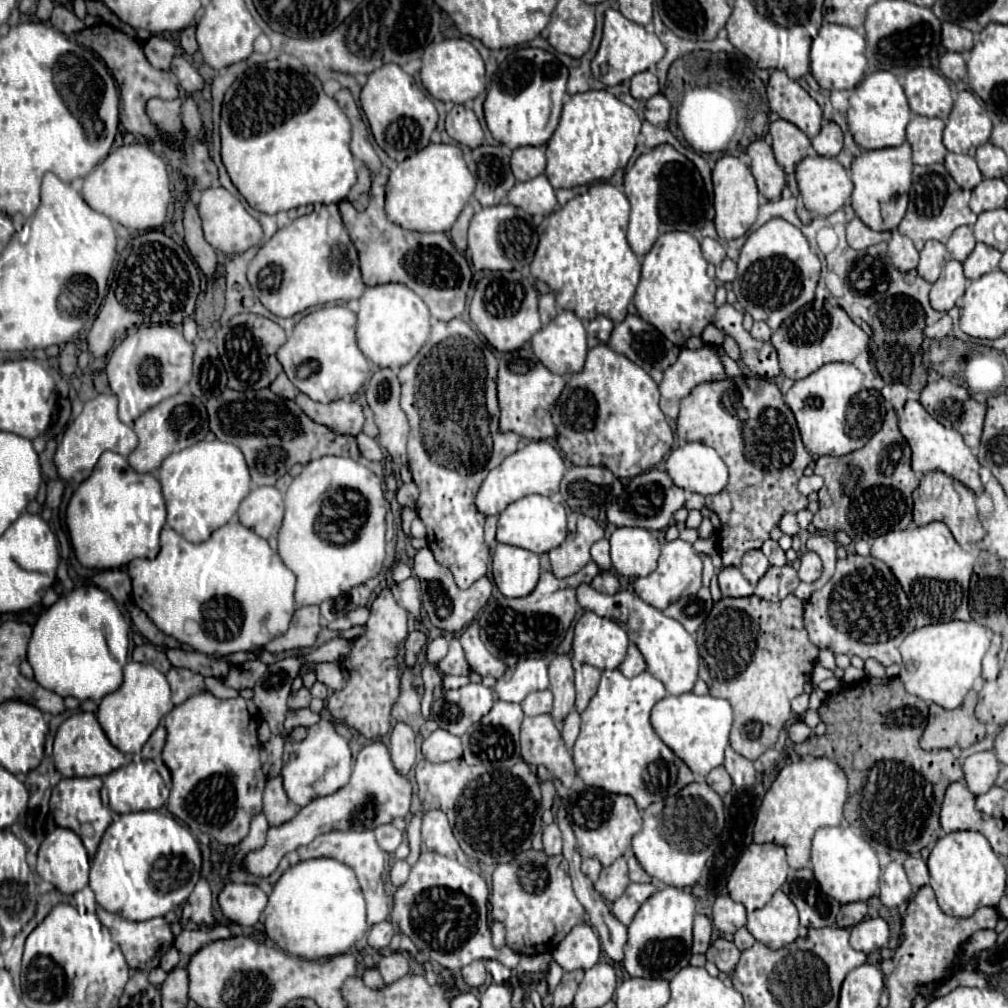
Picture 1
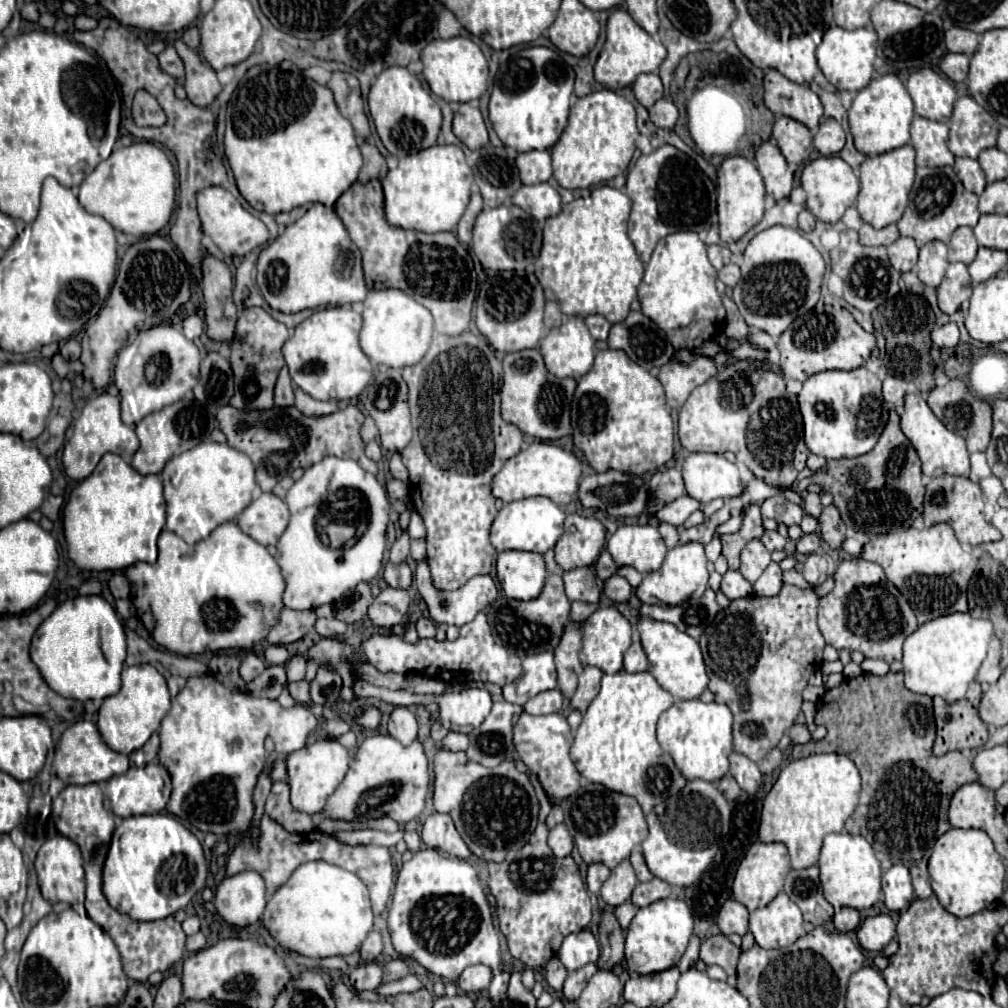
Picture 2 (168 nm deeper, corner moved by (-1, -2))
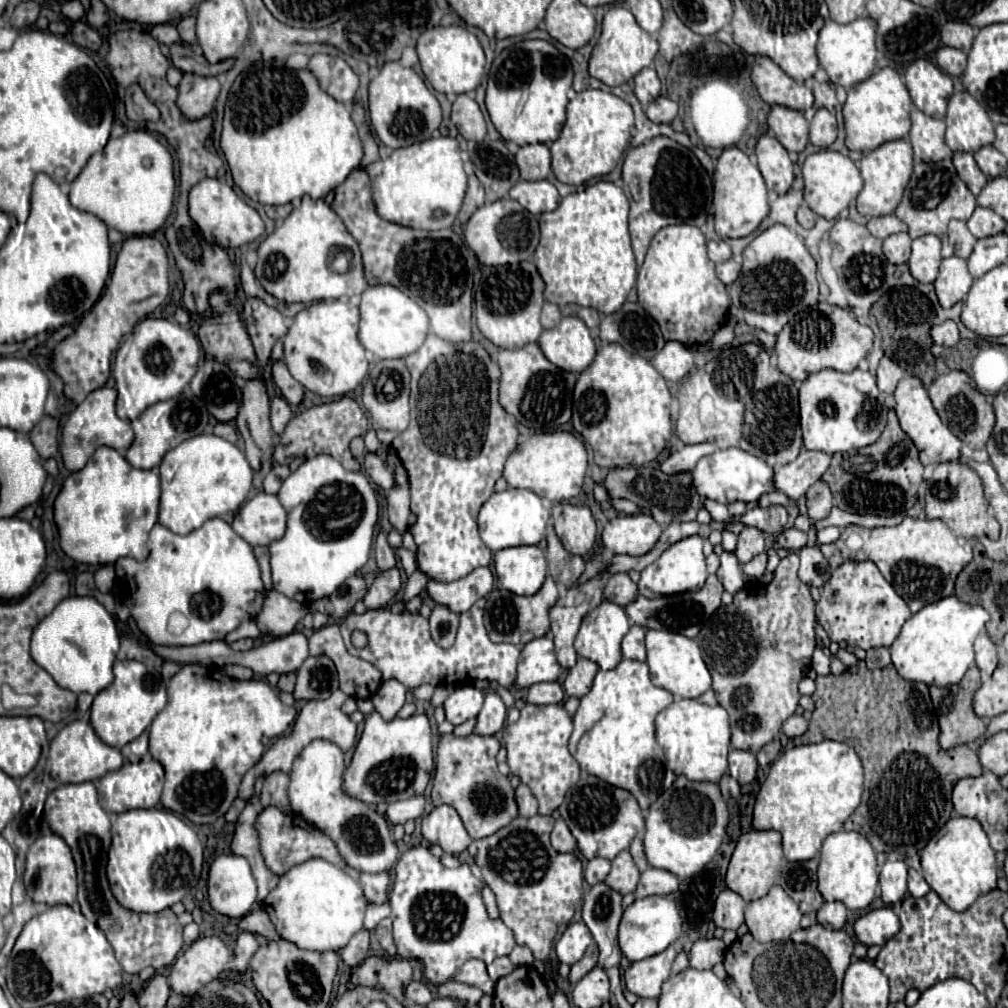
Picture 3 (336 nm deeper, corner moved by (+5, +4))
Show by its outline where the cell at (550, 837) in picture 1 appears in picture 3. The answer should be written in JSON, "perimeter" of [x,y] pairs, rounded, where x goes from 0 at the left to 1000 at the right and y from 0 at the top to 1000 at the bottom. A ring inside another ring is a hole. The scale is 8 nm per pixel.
{"perimeter":[[[554,813],[552,818],[550,818],[548,838],[550,838],[550,842],[554,842],[556,846],[567,846],[567,844],[571,844],[571,832],[567,830],[563,818],[562,818],[558,813]]]}

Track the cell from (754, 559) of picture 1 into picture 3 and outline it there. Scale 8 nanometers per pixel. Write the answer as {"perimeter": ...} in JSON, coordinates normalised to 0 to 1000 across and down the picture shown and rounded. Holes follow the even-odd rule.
{"perimeter":[[[738,523],[732,531],[732,543],[728,551],[734,559],[740,559],[754,549],[758,549],[758,529],[750,523]]]}

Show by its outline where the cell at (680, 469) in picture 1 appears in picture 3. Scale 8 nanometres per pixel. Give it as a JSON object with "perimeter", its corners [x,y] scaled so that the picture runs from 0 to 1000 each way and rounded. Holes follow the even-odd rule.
{"perimeter":[[[730,443],[696,453],[696,457],[692,457],[692,461],[688,463],[687,473],[688,473],[688,483],[692,485],[692,489],[696,489],[696,493],[714,497],[718,501],[724,501],[728,497],[738,497],[738,499],[752,497],[758,489],[770,487],[766,463],[756,453],[744,451],[742,447]]]}

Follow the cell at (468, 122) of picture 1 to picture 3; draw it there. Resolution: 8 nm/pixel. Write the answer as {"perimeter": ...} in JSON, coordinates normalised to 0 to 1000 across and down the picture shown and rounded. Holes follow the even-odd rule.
{"perimeter":[[[454,94],[448,102],[448,122],[464,140],[478,140],[482,136],[480,114],[474,102],[464,94]]]}

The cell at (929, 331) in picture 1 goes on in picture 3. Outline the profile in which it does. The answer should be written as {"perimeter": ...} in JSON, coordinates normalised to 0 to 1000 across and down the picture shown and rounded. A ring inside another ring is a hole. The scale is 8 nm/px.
{"perimeter":[[[937,318],[933,322],[927,322],[925,326],[925,336],[929,342],[937,342],[937,344],[944,344],[952,338],[950,332],[950,322],[946,318]]]}

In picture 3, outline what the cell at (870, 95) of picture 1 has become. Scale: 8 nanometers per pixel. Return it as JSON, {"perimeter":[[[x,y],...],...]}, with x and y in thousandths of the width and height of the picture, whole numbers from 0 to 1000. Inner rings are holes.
{"perimeter":[[[883,66],[873,68],[841,90],[841,98],[835,108],[839,124],[839,146],[845,150],[865,150],[879,140],[901,136],[905,106],[905,98],[893,74]]]}

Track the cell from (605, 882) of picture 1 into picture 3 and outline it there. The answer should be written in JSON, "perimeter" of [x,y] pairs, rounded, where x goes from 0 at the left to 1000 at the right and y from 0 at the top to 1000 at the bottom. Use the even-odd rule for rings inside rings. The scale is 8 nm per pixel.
{"perimeter":[[[617,844],[609,854],[607,854],[607,864],[601,870],[601,878],[605,878],[609,884],[621,888],[631,882],[635,874],[635,864],[629,858],[629,852],[623,844]]]}

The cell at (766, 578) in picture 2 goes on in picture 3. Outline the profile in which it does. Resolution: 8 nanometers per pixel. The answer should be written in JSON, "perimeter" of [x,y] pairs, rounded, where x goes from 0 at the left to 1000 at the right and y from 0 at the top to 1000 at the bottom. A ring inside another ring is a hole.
{"perimeter":[[[756,549],[756,551],[750,551],[746,557],[742,559],[736,559],[734,564],[742,570],[742,572],[748,572],[748,574],[754,574],[758,570],[758,564],[760,564],[760,557],[762,557],[762,551]]]}

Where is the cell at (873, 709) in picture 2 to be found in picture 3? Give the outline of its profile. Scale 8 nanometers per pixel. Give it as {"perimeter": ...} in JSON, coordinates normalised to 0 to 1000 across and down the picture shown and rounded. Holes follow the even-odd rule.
{"perimeter":[[[857,656],[849,662],[839,664],[835,670],[819,670],[810,672],[810,686],[808,686],[810,703],[804,713],[802,725],[788,733],[790,739],[798,737],[812,737],[819,731],[827,735],[839,735],[851,747],[857,757],[859,775],[857,775],[857,789],[855,797],[849,807],[839,814],[839,824],[855,826],[869,844],[875,846],[893,846],[897,850],[909,850],[919,836],[937,820],[937,816],[944,811],[944,783],[954,771],[970,771],[974,769],[974,759],[970,755],[970,747],[960,739],[950,739],[944,743],[935,743],[931,739],[931,711],[927,707],[921,682],[917,678],[907,678],[895,674],[887,660],[877,664],[863,666]]]}

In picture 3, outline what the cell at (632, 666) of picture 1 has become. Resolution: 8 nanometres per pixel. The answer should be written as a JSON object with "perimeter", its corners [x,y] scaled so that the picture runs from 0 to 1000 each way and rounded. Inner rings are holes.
{"perimeter":[[[629,620],[621,632],[617,634],[617,650],[621,654],[633,654],[633,656],[641,656],[641,642],[639,642],[639,632],[641,626],[633,620]]]}

